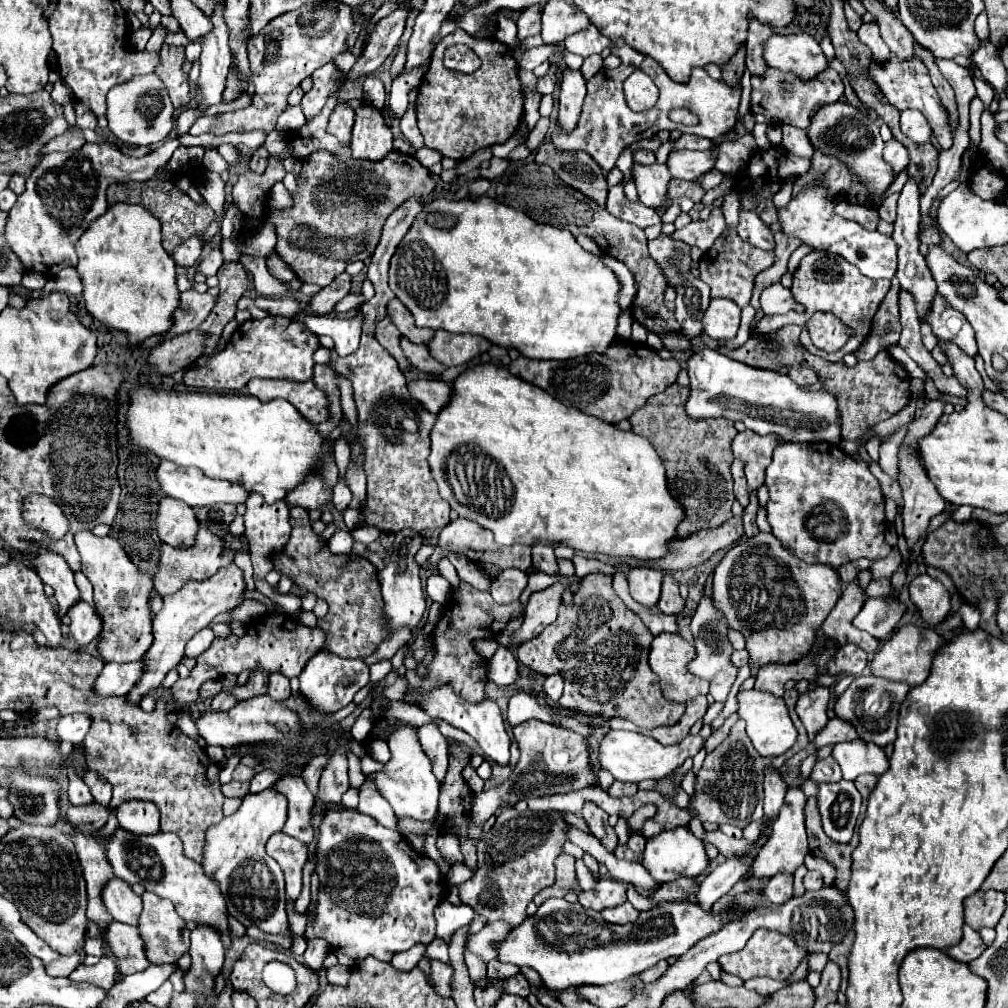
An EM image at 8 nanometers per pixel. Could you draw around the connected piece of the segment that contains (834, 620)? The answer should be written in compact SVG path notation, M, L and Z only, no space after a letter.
M844 583L842 597L840 597L838 605L830 611L826 621L822 623L822 631L824 631L824 635L832 637L840 645L856 643L866 653L874 653L878 649L878 639L852 627L852 619L860 613L862 605L864 605L864 593L858 587L858 583Z

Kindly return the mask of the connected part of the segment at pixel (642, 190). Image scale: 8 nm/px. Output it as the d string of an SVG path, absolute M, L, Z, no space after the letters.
M634 163L630 169L630 177L638 189L638 197L648 207L660 207L666 201L666 185L670 181L670 173L666 165L640 165Z

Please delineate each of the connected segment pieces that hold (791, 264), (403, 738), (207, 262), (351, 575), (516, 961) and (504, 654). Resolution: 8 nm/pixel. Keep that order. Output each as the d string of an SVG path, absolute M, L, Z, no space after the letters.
M802 243L794 253L792 253L792 257L790 257L790 261L788 261L788 271L790 273L794 273L796 271L796 267L798 267L798 263L800 263L800 259L804 257L804 255L808 255L812 251L812 247L810 245L806 245L806 243Z
M398 723L390 731L390 737L386 737L386 743L392 753L390 761L384 763L382 771L368 775L368 779L376 783L380 795L392 805L398 817L412 817L418 821L434 819L438 811L440 783L430 769L430 759L426 757L426 753L422 753L422 745L418 745L418 729L414 725Z
M214 249L214 251L210 251L208 255L204 255L204 259L198 263L198 267L196 267L196 273L200 273L200 275L204 275L204 277L210 277L210 275L216 275L216 271L220 269L220 265L222 265L222 251L220 249Z
M302 507L290 509L290 541L282 553L272 557L274 571L288 577L294 585L328 603L328 613L320 619L320 627L326 633L326 649L340 657L368 657L376 651L386 633L382 633L382 595L378 583L378 569L356 553L334 555L318 533L312 531L308 511Z
M546 899L540 907L538 913L532 917L526 917L518 927L514 927L506 939L496 941L496 959L502 963L512 963L518 967L532 967L538 971L542 977L544 985L554 991L562 991L568 987L578 987L578 985L608 985L608 983L618 983L628 979L630 975L642 973L648 967L654 967L660 959L670 959L670 957L680 957L686 953L692 945L696 945L700 939L706 935L718 931L724 923L732 919L740 919L742 913L736 911L736 905L728 913L706 913L698 905L690 901L676 901L676 903L660 903L652 907L650 911L642 911L638 915L638 923L630 925L610 925L600 917L598 911L590 911L582 907L580 903L568 903L566 899Z
M498 647L496 653L486 661L488 663L488 679L496 685L512 685L518 677L518 663L508 647Z

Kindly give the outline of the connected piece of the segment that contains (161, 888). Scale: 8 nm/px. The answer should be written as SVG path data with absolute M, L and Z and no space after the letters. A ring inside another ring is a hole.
M118 827L114 831L114 837L106 837L106 857L110 857L110 865L114 869L114 875L124 879L126 883L144 885L146 891L152 891L160 897L166 897L174 903L176 913L184 921L194 921L202 925L212 925L222 931L224 947L230 947L230 935L228 935L228 923L226 923L226 901L222 897L222 891L210 877L206 877L206 871L198 861L190 861L182 853L182 841L174 833L154 833L154 835L134 835L126 833L126 829ZM156 867L162 873L156 877Z

